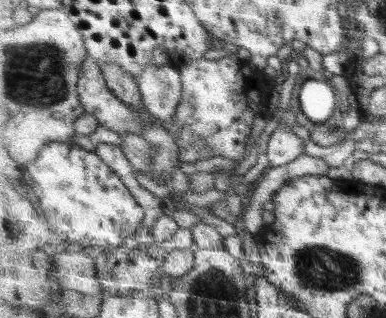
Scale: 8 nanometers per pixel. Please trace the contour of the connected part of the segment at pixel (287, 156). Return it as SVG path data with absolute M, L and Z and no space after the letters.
M279 125L269 141L267 156L271 167L294 162L300 155L306 154L306 143L298 137L290 126Z

